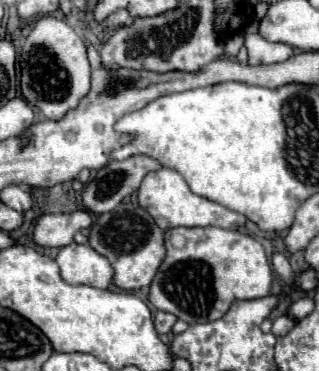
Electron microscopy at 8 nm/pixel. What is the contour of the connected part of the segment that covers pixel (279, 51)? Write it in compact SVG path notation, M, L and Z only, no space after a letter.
M256 20L244 30L244 46L248 50L248 64L278 64L294 54L292 46L288 44L264 40L260 36Z

